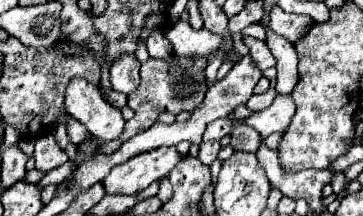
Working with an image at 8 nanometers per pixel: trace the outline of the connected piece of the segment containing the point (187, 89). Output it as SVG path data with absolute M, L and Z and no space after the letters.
M177 57L173 59L173 65L169 65L167 61L149 59L147 63L141 65L141 85L131 95L127 95L127 105L135 111L135 117L126 121L119 139L109 143L96 144L95 139L89 138L85 143L81 143L81 147L85 151L93 151L93 153L113 153L127 139L149 129L161 111L169 111L173 115L177 115L181 111L193 111L203 101L205 91L207 91L207 83L205 83L205 75L203 75L205 65L207 65L207 59L193 61L193 65L185 65L185 61L177 61Z

